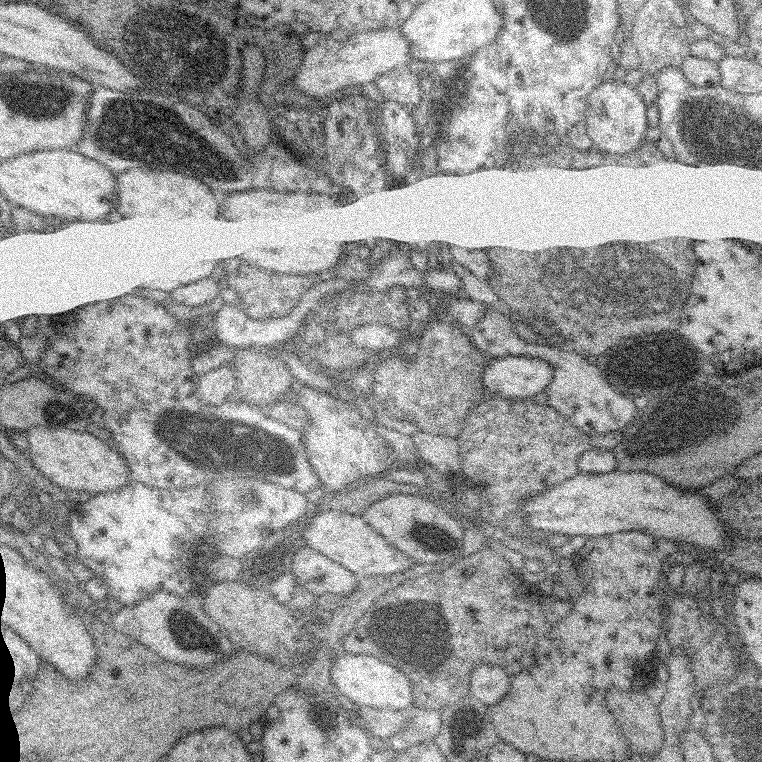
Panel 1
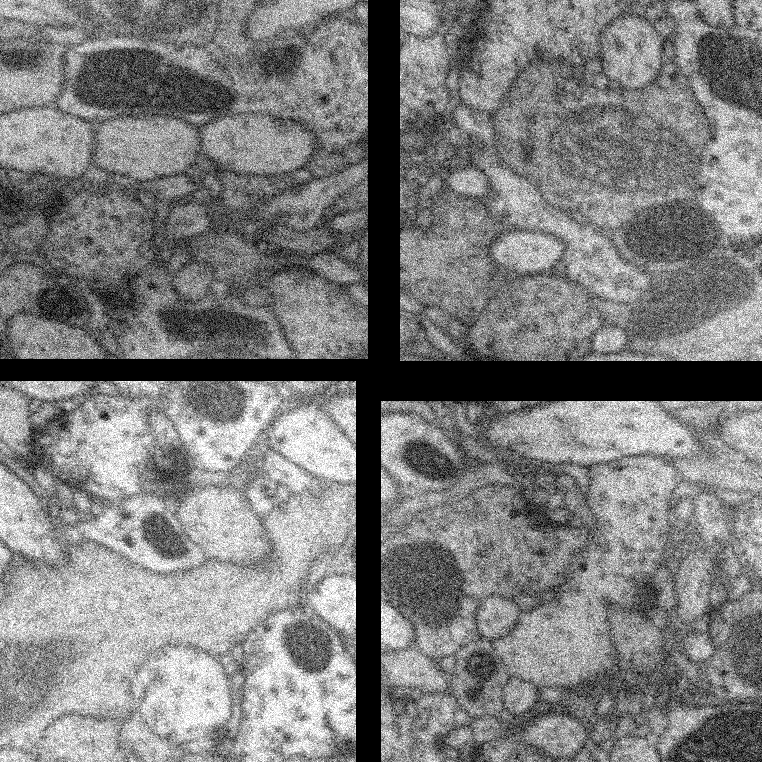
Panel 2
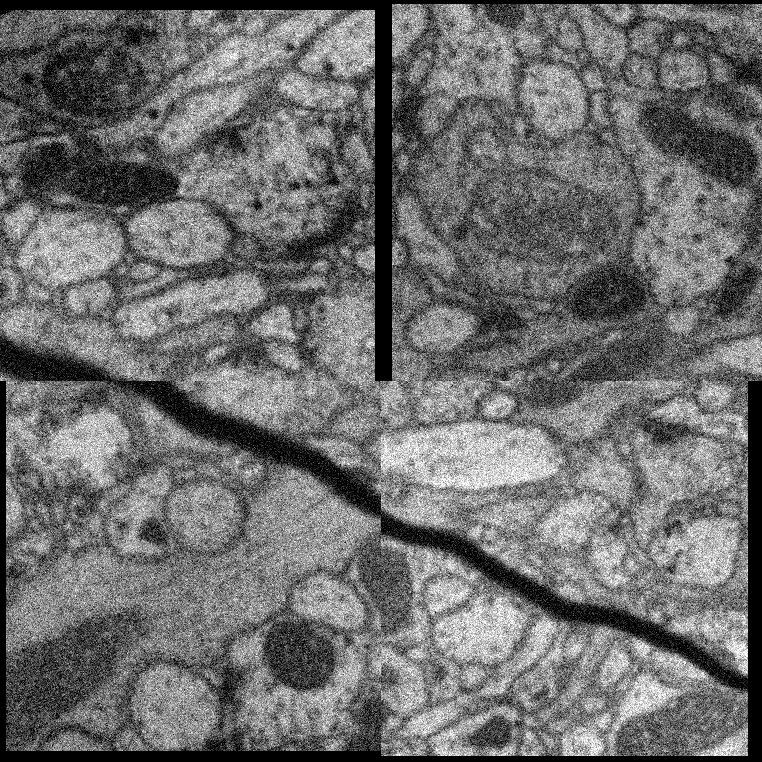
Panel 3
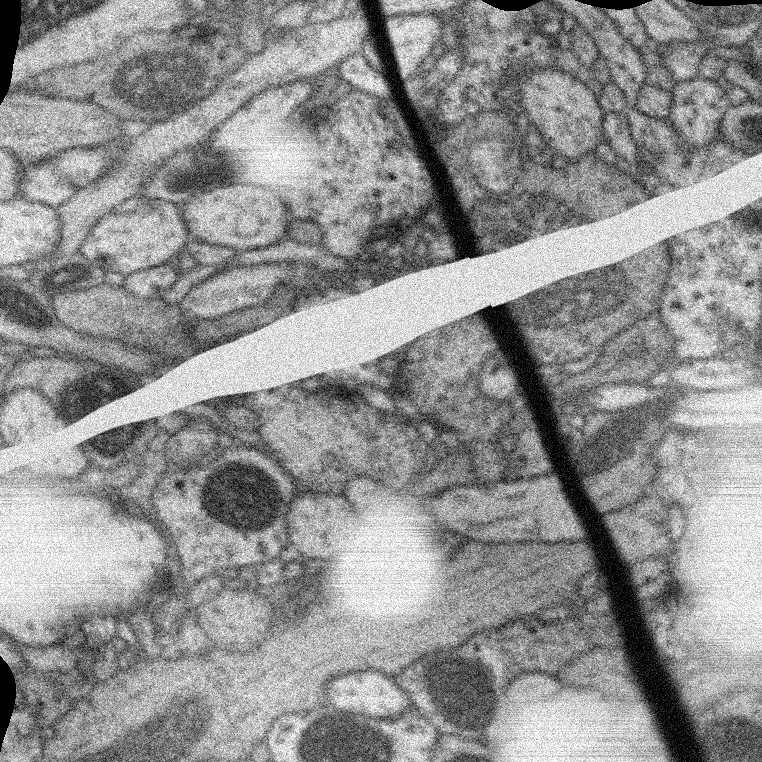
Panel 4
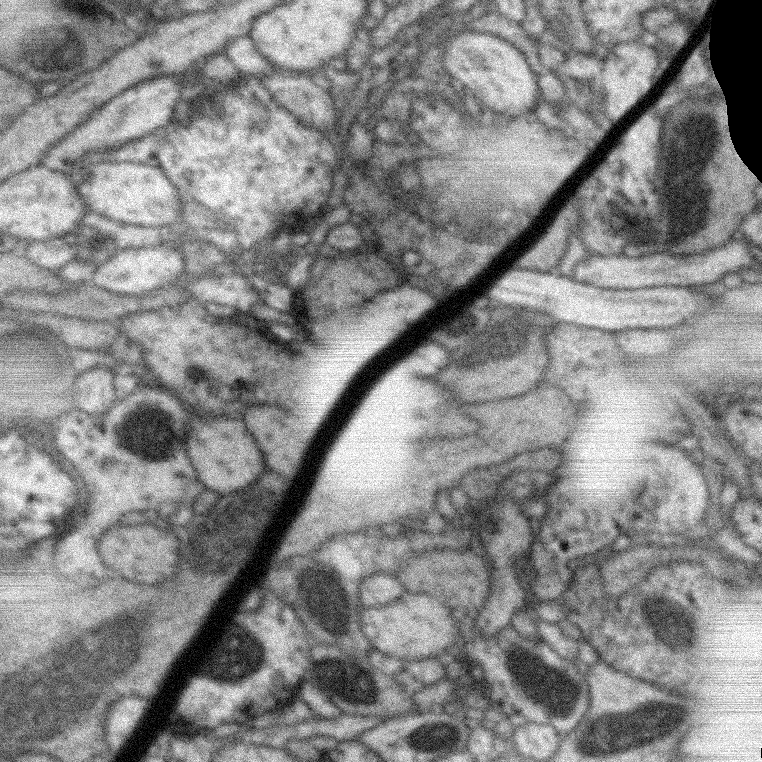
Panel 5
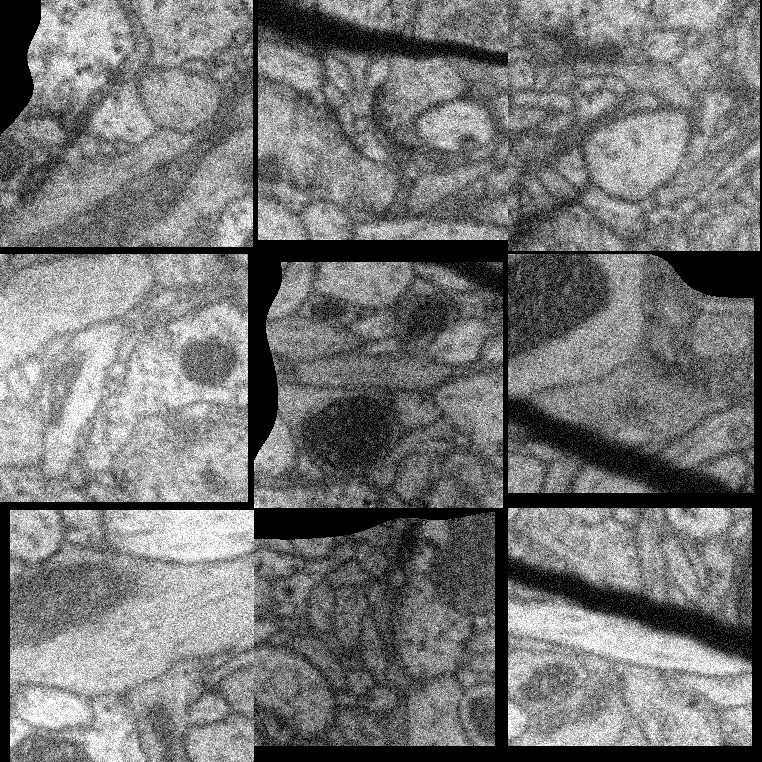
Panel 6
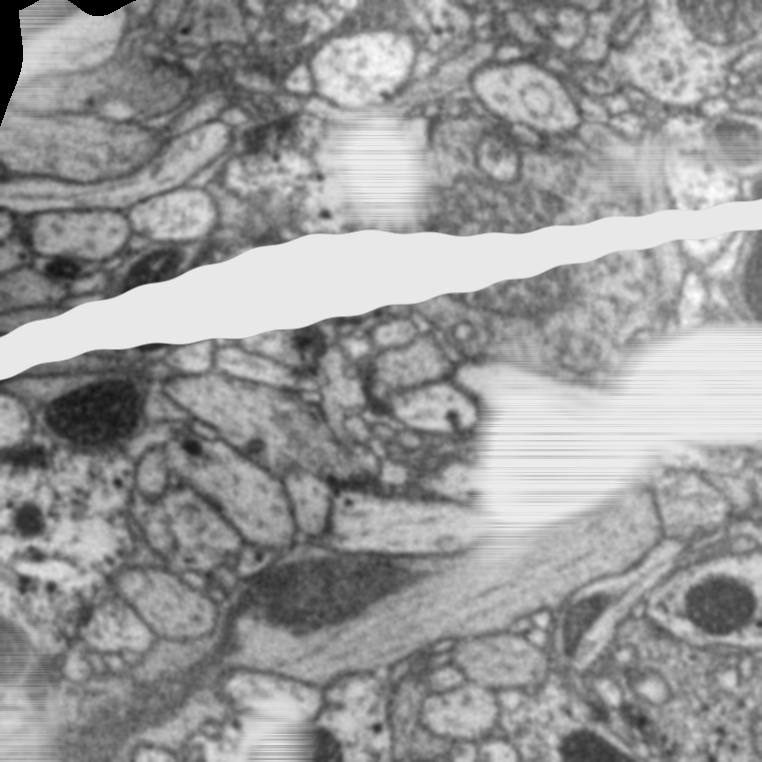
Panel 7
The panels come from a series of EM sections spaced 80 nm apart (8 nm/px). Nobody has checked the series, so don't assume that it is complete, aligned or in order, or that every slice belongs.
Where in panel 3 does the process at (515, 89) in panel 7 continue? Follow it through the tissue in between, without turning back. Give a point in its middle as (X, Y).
(558, 105)

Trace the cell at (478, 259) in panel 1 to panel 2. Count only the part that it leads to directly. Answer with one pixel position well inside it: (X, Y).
(478, 124)

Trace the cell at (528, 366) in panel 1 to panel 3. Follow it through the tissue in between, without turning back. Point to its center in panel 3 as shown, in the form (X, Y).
(443, 327)

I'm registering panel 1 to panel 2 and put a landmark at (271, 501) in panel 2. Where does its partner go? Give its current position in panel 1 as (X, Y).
(288, 587)

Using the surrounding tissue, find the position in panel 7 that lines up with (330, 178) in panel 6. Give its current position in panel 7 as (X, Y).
(320, 458)

